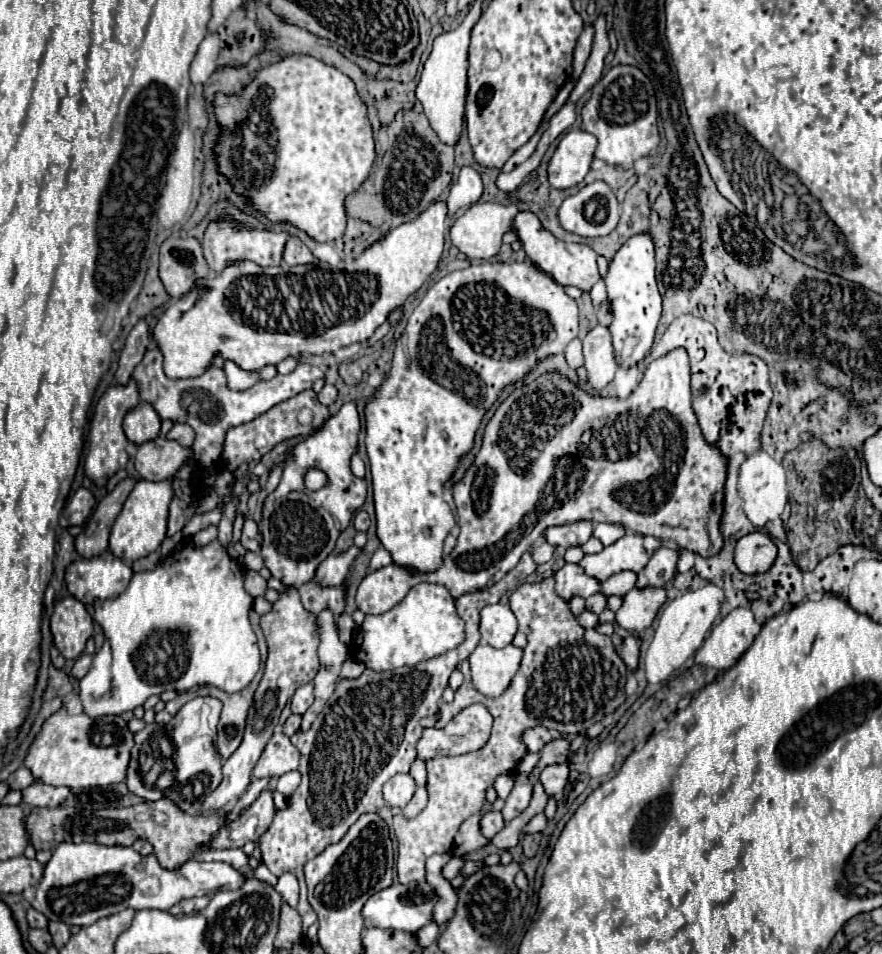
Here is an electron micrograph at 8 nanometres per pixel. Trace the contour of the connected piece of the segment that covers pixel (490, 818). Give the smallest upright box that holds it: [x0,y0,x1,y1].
[479,811,505,839]

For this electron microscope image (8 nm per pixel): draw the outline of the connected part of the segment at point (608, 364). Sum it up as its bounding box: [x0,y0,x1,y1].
[583,325,619,391]

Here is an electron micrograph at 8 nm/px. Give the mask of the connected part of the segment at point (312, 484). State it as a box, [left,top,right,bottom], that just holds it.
[305,469,327,491]

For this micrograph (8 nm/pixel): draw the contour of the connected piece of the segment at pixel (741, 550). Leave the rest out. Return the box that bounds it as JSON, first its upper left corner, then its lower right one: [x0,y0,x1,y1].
[735,531,777,573]

